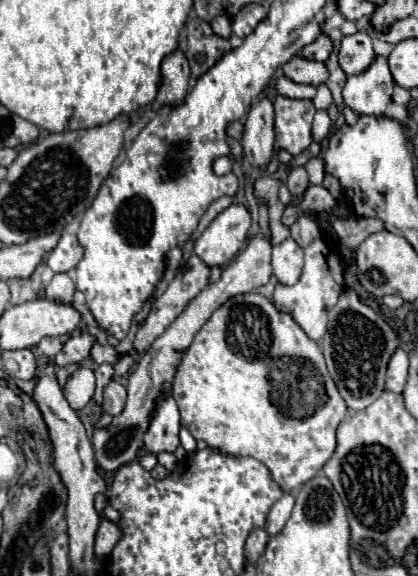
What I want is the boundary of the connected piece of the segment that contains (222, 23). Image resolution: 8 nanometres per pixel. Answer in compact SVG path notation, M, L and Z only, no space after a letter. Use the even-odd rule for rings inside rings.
M216 16L212 22L212 30L220 36L232 36L232 28L230 28L230 18L228 16Z

